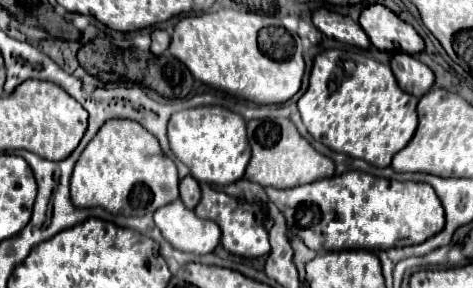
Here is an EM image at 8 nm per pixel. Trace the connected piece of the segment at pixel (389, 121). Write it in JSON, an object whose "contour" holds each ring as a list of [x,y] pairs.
{"contour":[[[330,49],[314,59],[314,67],[310,73],[310,87],[300,97],[298,109],[308,133],[322,141],[332,151],[364,159],[376,167],[388,167],[392,157],[412,139],[418,117],[416,117],[416,103],[418,99],[406,91],[402,91],[392,75],[388,65],[382,65],[374,59],[360,59],[358,65],[348,53],[340,49]]]}

